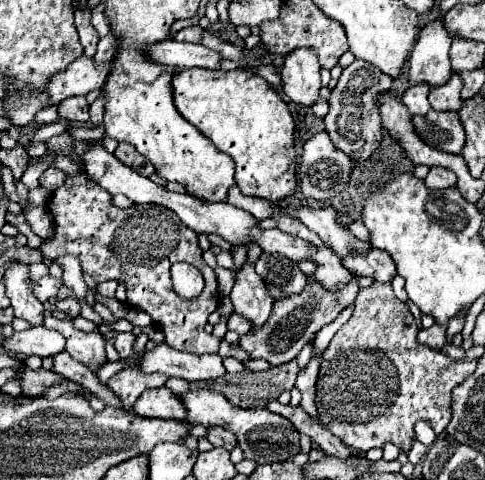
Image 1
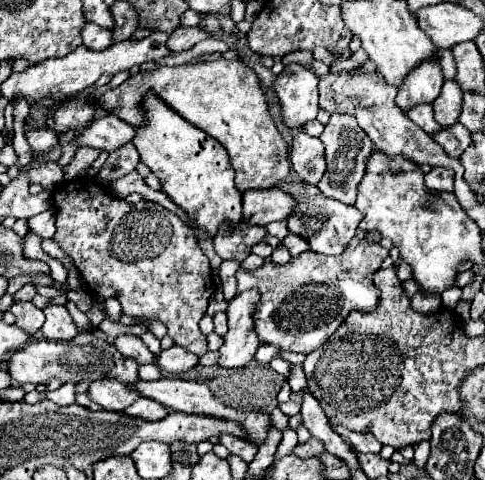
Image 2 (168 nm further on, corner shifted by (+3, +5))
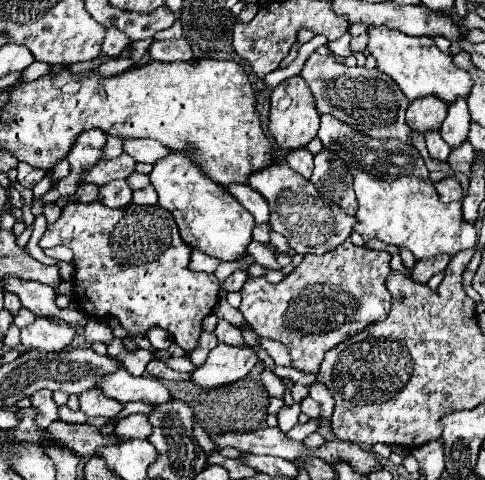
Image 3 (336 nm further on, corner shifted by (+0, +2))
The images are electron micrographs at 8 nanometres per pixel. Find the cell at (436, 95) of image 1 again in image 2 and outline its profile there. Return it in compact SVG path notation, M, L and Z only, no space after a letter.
M445 81L441 95L435 99L433 109L435 109L435 121L447 129L459 121L459 111L463 103L463 91L455 81Z

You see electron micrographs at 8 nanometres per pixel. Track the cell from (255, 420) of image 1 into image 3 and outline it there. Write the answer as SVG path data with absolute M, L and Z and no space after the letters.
M124 368L102 378L102 382L98 382L98 386L104 390L106 396L116 398L122 404L132 402L132 400L148 402L148 404L160 404L160 402L174 400L170 390L158 378L152 378L152 376L134 378Z

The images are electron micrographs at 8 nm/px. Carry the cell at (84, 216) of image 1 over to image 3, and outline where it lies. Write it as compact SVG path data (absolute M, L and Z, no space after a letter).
M98 200L90 204L70 202L66 208L62 208L62 216L46 228L40 240L42 248L54 248L60 244L68 246L74 252L74 290L78 290L78 302L90 316L118 318L120 324L128 330L128 336L144 334L150 326L160 326L172 334L174 342L182 350L190 352L198 346L202 334L202 320L214 310L220 284L214 274L192 272L188 268L192 248L180 238L174 216L166 208L158 204L128 204L124 208L112 210Z

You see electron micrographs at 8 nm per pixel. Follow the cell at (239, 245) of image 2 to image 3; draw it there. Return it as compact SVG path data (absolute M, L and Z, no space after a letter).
M240 268L240 270L236 270L234 274L230 274L228 278L226 278L226 282L224 282L224 290L228 290L228 292L234 292L234 290L240 290L242 288L242 282L246 282L246 270L244 268Z

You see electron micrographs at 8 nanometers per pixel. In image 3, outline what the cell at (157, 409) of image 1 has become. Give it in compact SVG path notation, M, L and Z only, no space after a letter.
M130 414L126 418L120 418L114 434L120 438L148 438L152 432L152 424L148 422L146 414Z

